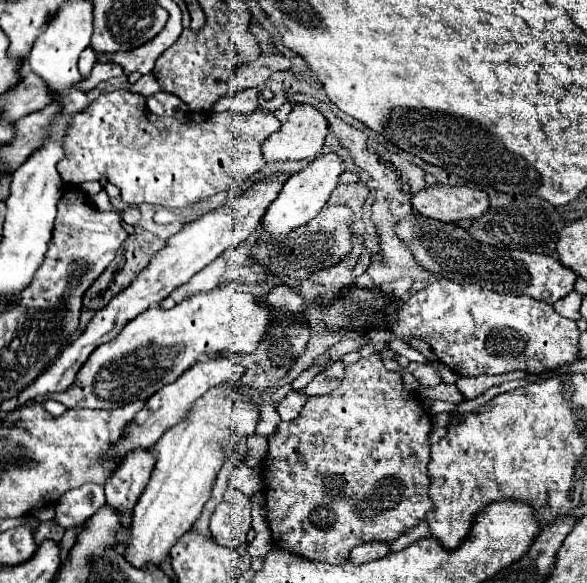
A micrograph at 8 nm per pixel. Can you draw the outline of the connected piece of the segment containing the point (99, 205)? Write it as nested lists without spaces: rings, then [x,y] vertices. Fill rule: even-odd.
[[[104,189],[92,196],[90,198],[90,202],[95,209],[99,209],[101,211],[117,210],[111,205],[110,199]]]

